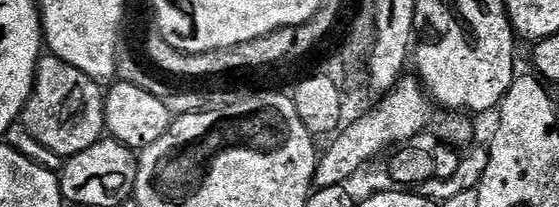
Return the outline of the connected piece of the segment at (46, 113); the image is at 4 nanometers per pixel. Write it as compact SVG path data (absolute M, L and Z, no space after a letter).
M55 56L41 57L36 66L35 87L24 106L22 125L50 152L65 160L73 158L105 137L104 96L101 83L78 72L78 68Z

